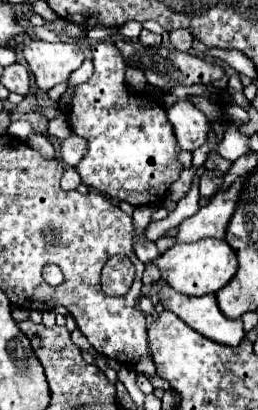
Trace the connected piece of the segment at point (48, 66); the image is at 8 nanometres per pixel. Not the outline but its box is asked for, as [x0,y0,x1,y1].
[23,39,85,91]

